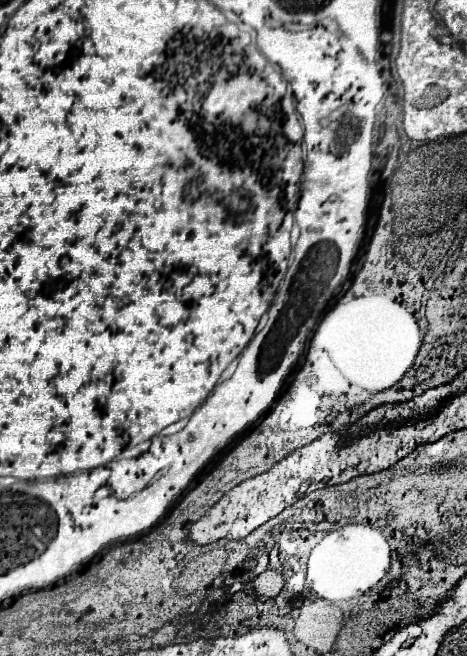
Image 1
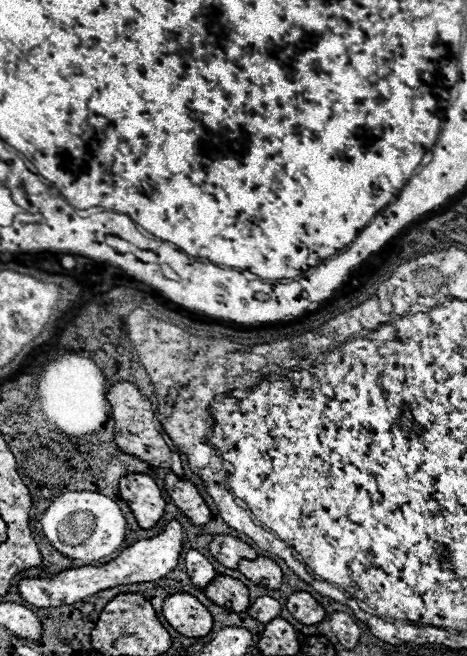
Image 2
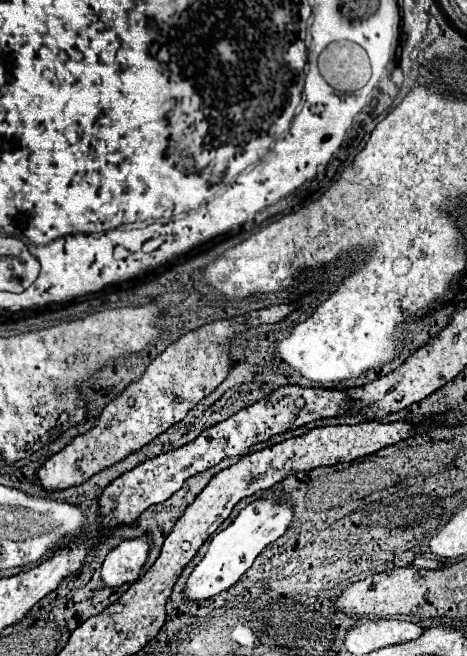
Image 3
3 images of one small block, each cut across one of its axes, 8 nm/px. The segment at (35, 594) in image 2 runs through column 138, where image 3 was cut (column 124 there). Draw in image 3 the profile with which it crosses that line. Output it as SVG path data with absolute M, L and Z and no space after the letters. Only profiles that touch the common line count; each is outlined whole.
M148 534L120 542L114 550L108 552L106 560L102 562L102 580L108 586L122 586L126 582L138 580L140 570L148 560L148 552L150 552Z

